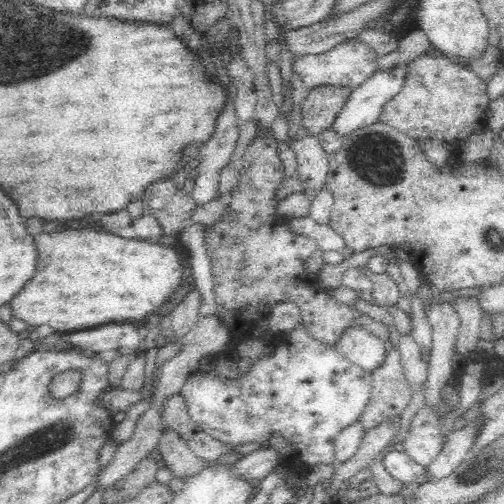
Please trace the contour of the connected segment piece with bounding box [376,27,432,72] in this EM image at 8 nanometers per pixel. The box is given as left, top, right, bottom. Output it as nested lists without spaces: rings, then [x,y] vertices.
[[[416,27],[408,36],[404,36],[402,40],[399,40],[399,46],[394,52],[376,59],[376,71],[380,72],[398,66],[407,66],[410,61],[416,60],[431,48],[430,41],[424,31]]]

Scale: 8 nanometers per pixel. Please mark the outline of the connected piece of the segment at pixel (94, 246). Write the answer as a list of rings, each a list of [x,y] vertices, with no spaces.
[[[90,228],[82,230],[62,230],[62,232],[42,232],[34,236],[38,248],[38,262],[34,278],[10,300],[13,318],[23,320],[30,326],[48,324],[58,333],[69,333],[100,326],[106,322],[126,322],[143,324],[152,318],[158,306],[168,302],[181,284],[190,275],[189,266],[184,266],[180,253],[170,245],[150,240],[124,238],[96,232]]]

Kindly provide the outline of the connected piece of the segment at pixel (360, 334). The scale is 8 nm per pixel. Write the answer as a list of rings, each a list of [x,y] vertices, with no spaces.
[[[352,325],[339,336],[334,347],[350,363],[358,365],[364,371],[372,372],[386,360],[387,351],[384,343],[385,341],[364,327]]]

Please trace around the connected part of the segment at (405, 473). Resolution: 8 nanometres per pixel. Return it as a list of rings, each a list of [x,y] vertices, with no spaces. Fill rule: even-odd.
[[[394,448],[383,453],[384,468],[398,481],[410,487],[428,482],[425,480],[425,468],[421,464],[416,464],[404,451]]]

